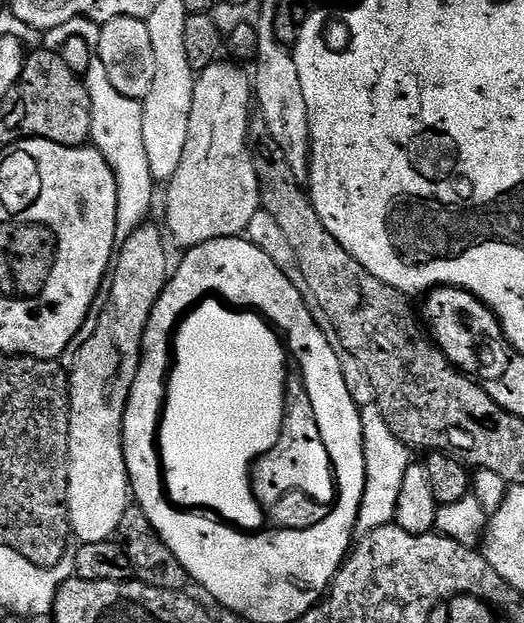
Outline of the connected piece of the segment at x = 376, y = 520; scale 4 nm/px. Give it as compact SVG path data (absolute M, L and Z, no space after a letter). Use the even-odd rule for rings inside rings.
M371 404L360 409L362 422L362 446L364 447L364 465L366 466L366 482L362 502L356 519L354 533L357 541L366 538L366 534L374 534L378 526L386 526L396 519L398 498L402 494L402 482L406 478L406 470L410 463L410 449L386 426L386 418L382 418L380 408Z

